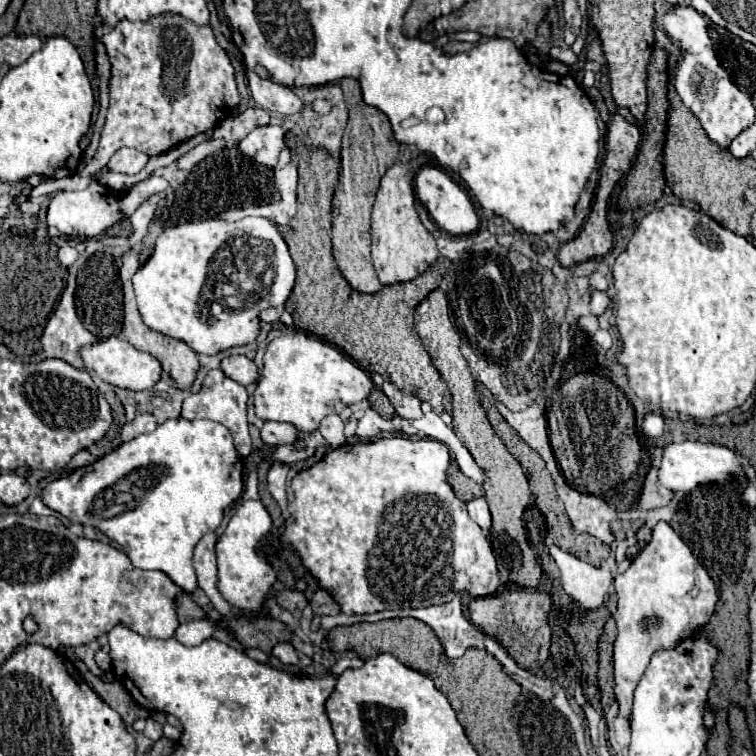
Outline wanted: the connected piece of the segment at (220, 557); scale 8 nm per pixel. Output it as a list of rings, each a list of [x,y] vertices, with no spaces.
[[[247,499],[237,507],[225,533],[219,537],[215,545],[217,569],[219,569],[217,589],[231,603],[235,615],[243,615],[241,613],[243,609],[245,611],[263,609],[265,595],[271,589],[271,585],[277,581],[273,567],[267,563],[267,559],[261,553],[257,553],[259,543],[269,533],[269,529],[271,529],[271,515],[267,513],[265,505],[259,499]]]

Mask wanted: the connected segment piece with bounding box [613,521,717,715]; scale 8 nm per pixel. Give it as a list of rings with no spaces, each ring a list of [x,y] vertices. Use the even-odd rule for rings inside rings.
[[[659,521],[653,527],[651,543],[631,561],[625,573],[615,577],[615,591],[619,597],[617,611],[613,613],[617,621],[613,653],[615,699],[619,703],[619,713],[629,715],[633,691],[655,649],[671,649],[671,645],[691,637],[697,627],[705,625],[717,603],[717,587],[673,527]]]

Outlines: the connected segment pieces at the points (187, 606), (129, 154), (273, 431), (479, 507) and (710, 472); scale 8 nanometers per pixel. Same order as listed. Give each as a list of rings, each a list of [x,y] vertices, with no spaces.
[[[181,593],[177,597],[177,603],[179,603],[179,609],[177,609],[177,615],[179,615],[179,621],[185,623],[185,621],[191,621],[191,619],[205,619],[205,611],[191,599],[189,593]]]
[[[123,147],[119,151],[113,153],[113,157],[109,159],[109,169],[111,171],[117,171],[117,173],[127,173],[127,175],[135,175],[139,173],[145,165],[147,165],[149,157],[137,149],[129,149],[129,147]]]
[[[267,421],[261,429],[261,439],[269,445],[293,445],[299,439],[299,431],[287,423]]]
[[[483,497],[479,499],[473,499],[467,503],[467,511],[469,511],[469,517],[483,529],[483,531],[489,531],[491,529],[491,513],[489,513],[489,505]]]
[[[683,441],[683,443],[669,443],[663,447],[663,459],[659,467],[659,483],[671,491],[685,491],[691,493],[697,485],[703,483],[727,483],[733,481],[737,475],[743,475],[743,467],[739,457],[717,443],[701,443],[701,441]]]

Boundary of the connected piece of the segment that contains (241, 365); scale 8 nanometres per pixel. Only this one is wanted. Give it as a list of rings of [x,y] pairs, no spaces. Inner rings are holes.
[[[225,355],[221,359],[221,369],[229,379],[241,385],[249,385],[257,379],[257,367],[245,355]]]

